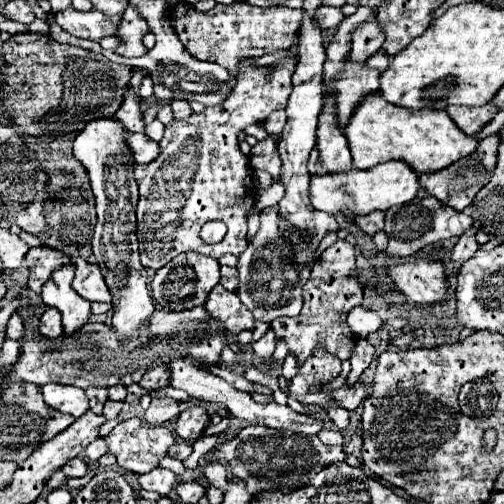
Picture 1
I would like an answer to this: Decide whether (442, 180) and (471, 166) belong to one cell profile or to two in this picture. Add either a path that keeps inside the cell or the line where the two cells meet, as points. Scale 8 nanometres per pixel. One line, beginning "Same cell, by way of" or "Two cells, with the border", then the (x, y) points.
Same cell, by way of (458, 172)

